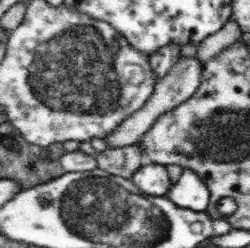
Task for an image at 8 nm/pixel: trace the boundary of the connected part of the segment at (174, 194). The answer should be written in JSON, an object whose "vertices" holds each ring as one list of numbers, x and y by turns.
{"vertices":[[184,168,179,180,170,185,166,197,183,209,206,211,209,195,209,188,197,176,197,173]]}

